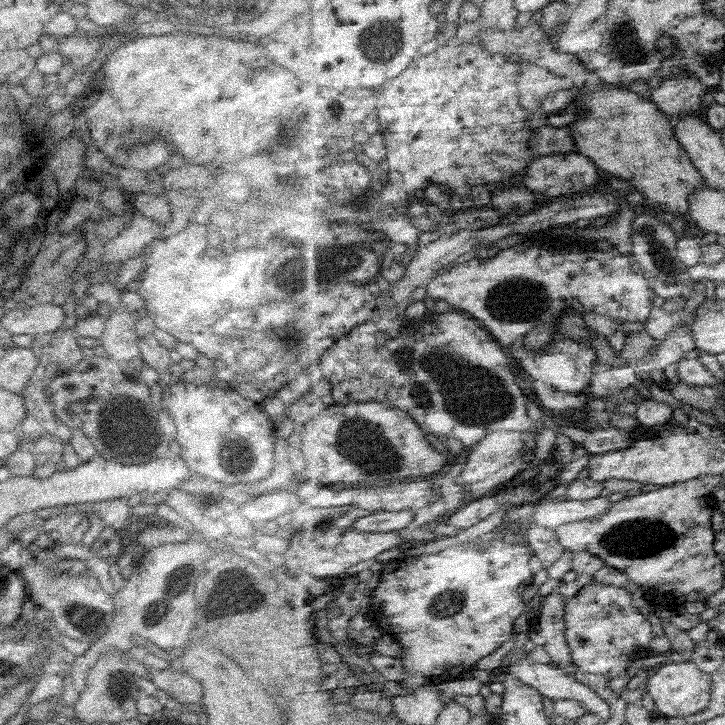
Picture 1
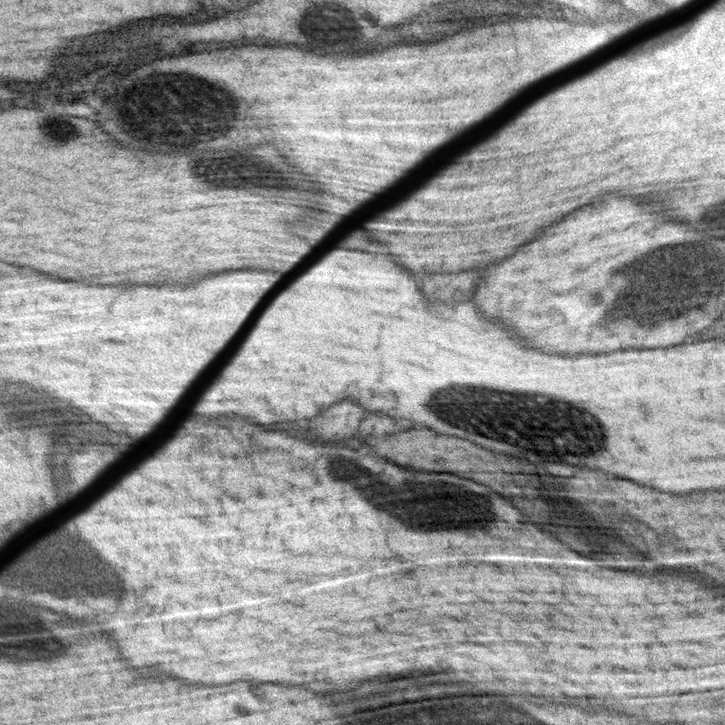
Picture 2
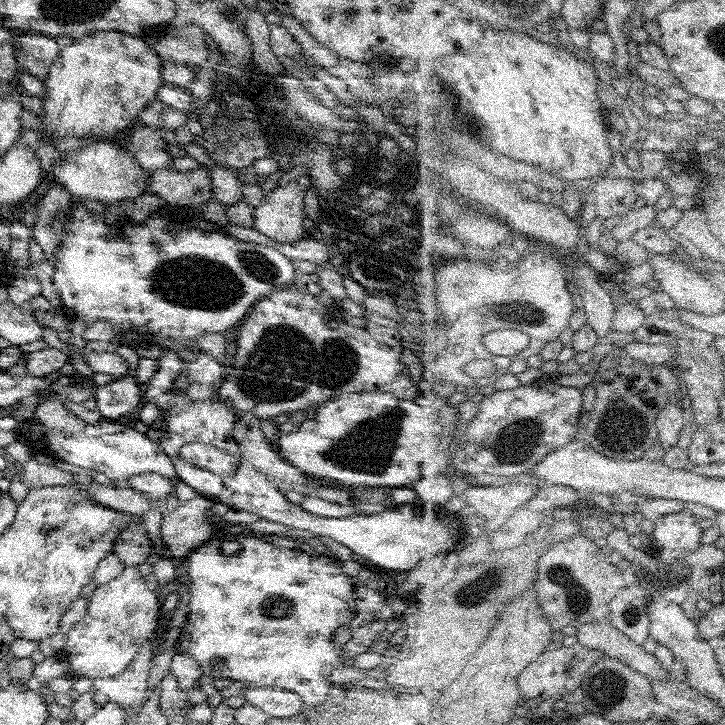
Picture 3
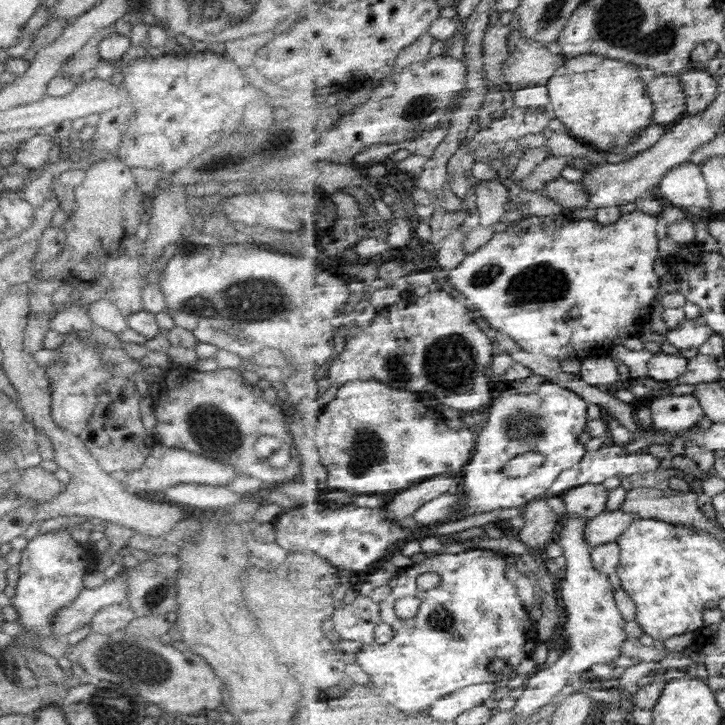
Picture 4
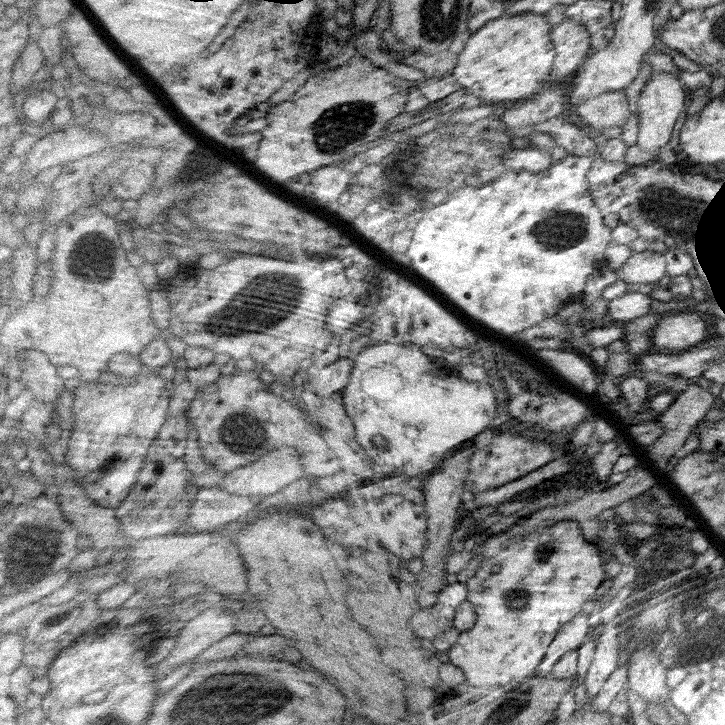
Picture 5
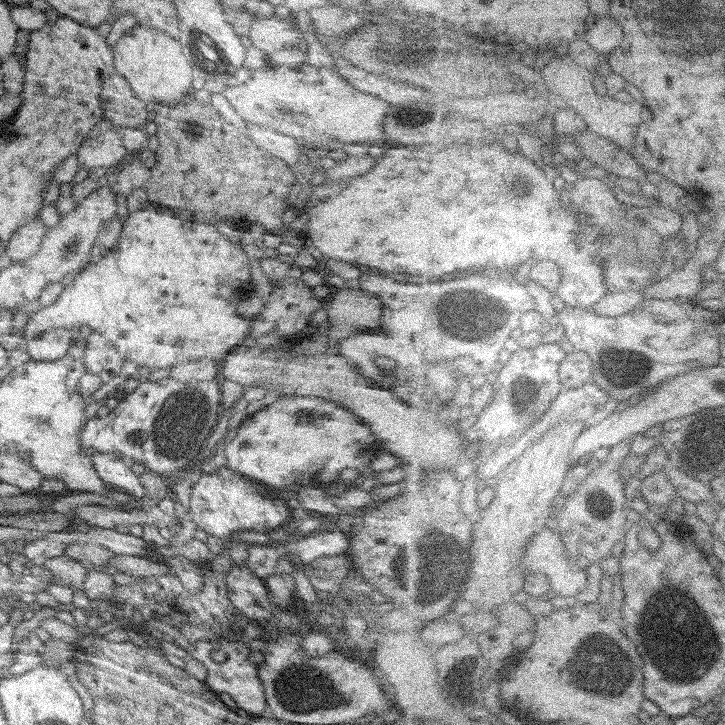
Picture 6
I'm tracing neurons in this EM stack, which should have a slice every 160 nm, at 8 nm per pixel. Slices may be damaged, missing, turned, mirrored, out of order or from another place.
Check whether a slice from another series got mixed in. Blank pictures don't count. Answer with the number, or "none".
2

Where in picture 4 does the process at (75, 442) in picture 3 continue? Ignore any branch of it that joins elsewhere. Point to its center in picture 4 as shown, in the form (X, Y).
(612, 461)

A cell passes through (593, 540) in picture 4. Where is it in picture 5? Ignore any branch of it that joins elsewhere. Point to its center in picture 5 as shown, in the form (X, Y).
(690, 407)

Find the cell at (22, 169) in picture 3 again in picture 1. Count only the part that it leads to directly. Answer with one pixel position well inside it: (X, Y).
(724, 212)

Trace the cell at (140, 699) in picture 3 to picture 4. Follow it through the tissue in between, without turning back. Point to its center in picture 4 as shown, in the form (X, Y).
(573, 714)

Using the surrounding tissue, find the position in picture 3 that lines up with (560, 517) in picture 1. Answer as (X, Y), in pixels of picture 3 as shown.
(173, 505)

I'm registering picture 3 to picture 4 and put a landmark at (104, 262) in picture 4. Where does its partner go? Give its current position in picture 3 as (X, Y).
(617, 266)

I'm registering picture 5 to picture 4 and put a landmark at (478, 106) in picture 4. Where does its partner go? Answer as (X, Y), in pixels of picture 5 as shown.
(391, 109)

